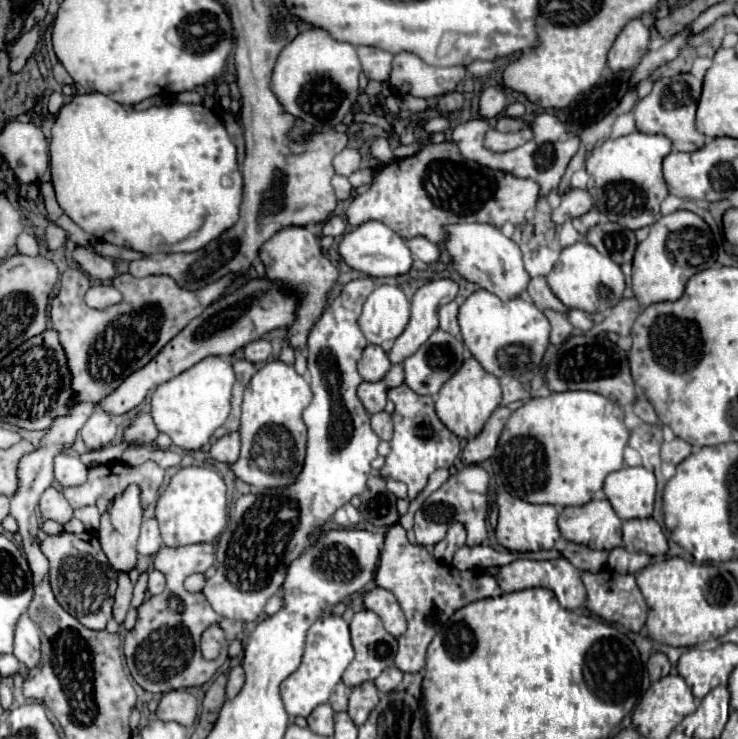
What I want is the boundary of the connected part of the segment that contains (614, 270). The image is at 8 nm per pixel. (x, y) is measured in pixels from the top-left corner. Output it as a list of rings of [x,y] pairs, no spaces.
[[[575,242],[561,250],[559,262],[547,276],[553,294],[569,308],[579,308],[583,312],[607,312],[613,308],[625,290],[625,276],[619,264],[613,264],[609,256],[601,256],[589,242]]]

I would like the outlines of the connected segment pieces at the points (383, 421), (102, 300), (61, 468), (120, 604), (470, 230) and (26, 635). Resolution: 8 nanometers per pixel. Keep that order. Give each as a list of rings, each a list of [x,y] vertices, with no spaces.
[[[386,411],[378,412],[371,416],[371,426],[373,426],[373,430],[377,432],[377,436],[381,438],[381,440],[391,440],[391,436],[393,436],[393,420],[391,415]]]
[[[93,284],[85,294],[85,302],[91,308],[105,308],[117,304],[119,300],[121,300],[121,292],[117,292],[117,288],[113,288],[111,284]]]
[[[61,452],[55,456],[55,480],[59,486],[79,486],[87,480],[87,466],[81,462],[77,454]]]
[[[119,572],[119,588],[115,594],[115,604],[113,604],[113,618],[123,624],[127,610],[131,608],[131,596],[133,596],[133,582],[127,572]]]
[[[455,224],[449,226],[447,232],[447,254],[451,256],[455,270],[463,278],[493,292],[501,300],[517,298],[521,292],[527,290],[531,276],[523,266],[521,250],[511,238],[505,238],[499,228],[493,228],[491,224]]]
[[[27,614],[21,616],[21,620],[17,622],[13,654],[27,668],[35,668],[39,664],[39,658],[41,658],[41,654],[39,654],[39,628],[31,622],[31,618]]]

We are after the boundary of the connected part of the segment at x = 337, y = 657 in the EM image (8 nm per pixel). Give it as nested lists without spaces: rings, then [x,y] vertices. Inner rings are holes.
[[[329,616],[317,620],[309,628],[301,666],[287,680],[281,682],[281,698],[287,714],[307,718],[313,712],[313,708],[325,704],[331,696],[331,690],[341,680],[345,668],[351,664],[351,660],[353,660],[353,648],[349,638],[349,624],[341,616]]]

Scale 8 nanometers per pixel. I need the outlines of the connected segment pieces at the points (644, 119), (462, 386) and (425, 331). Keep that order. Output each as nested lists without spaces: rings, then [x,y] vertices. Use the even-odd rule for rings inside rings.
[[[693,74],[659,78],[653,90],[645,98],[641,98],[633,108],[637,130],[645,134],[663,134],[671,138],[673,150],[679,152],[695,152],[697,148],[703,148],[707,138],[695,130],[695,110],[699,96],[701,96],[701,80],[697,80]]]
[[[473,358],[465,360],[465,364],[461,366],[461,372],[457,372],[457,376],[449,378],[443,384],[441,392],[435,398],[437,416],[461,440],[475,438],[483,430],[485,422],[489,420],[489,416],[493,414],[493,410],[499,404],[501,404],[501,386],[499,386],[499,380],[493,374],[485,372],[481,368],[481,364],[477,364],[477,360],[473,360]]]
[[[449,278],[431,280],[421,286],[411,300],[411,320],[401,336],[389,350],[391,364],[399,364],[409,358],[417,348],[439,328],[437,310],[457,296],[457,284]]]

